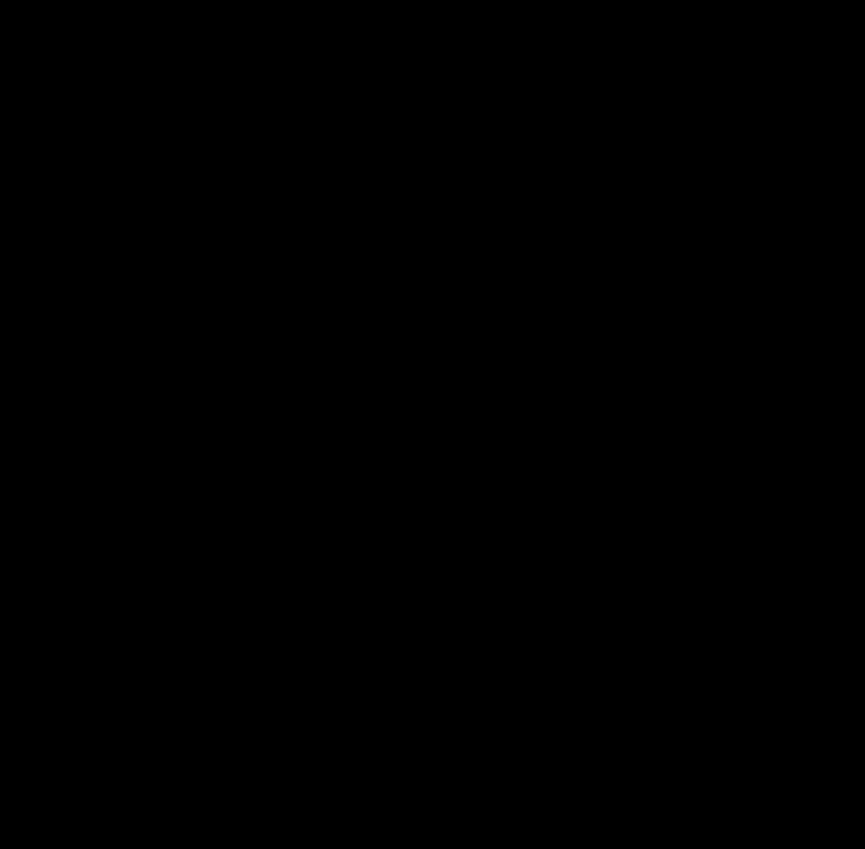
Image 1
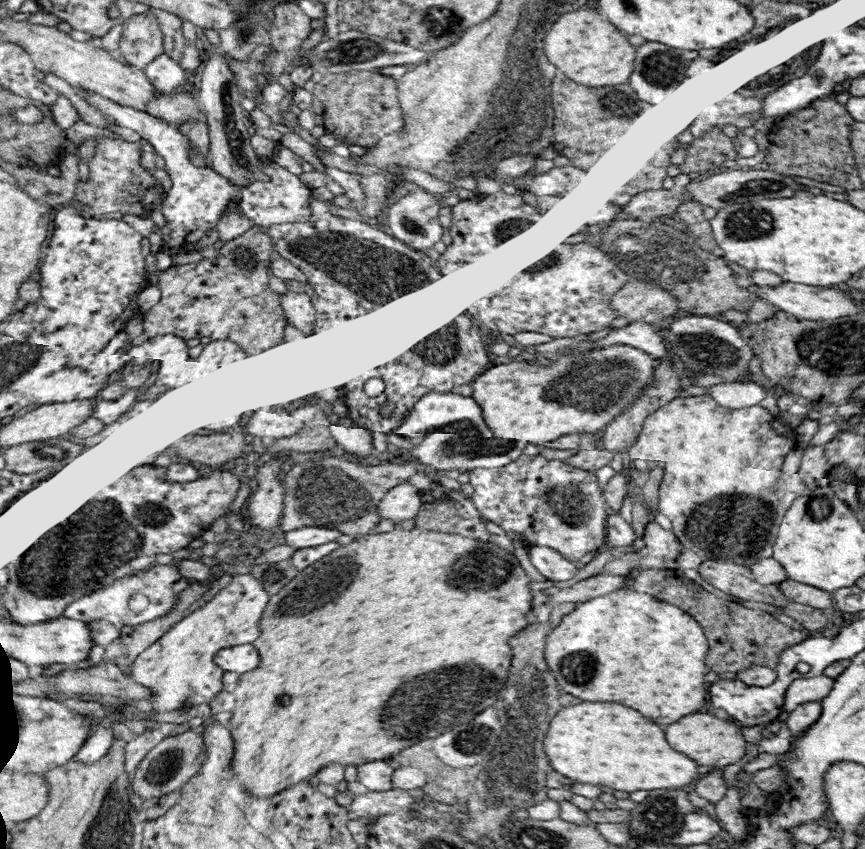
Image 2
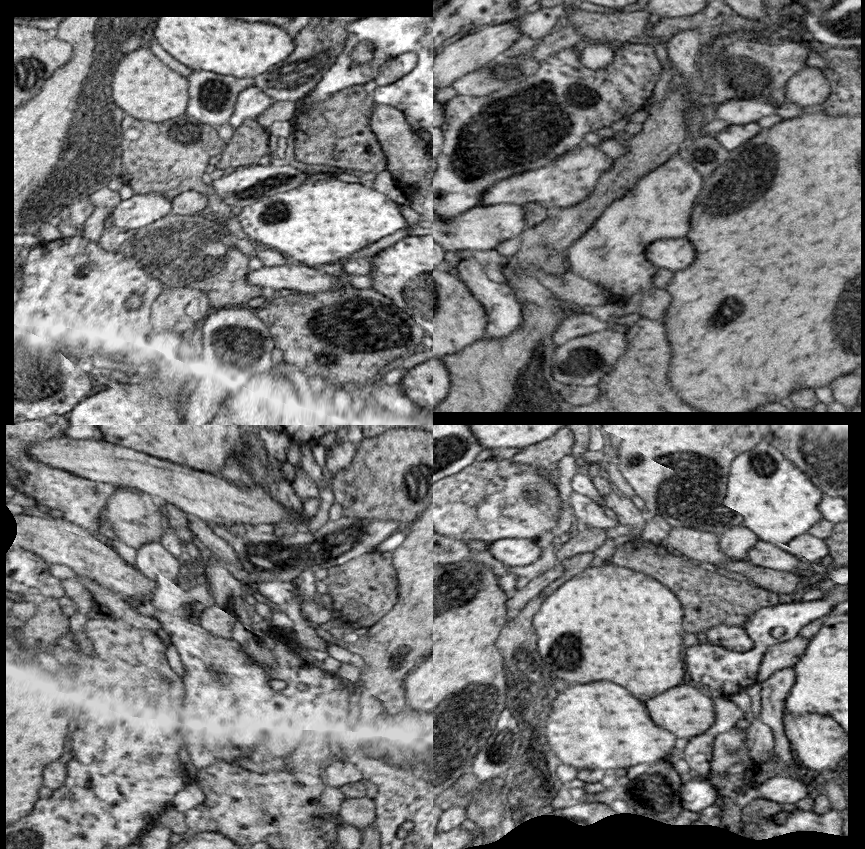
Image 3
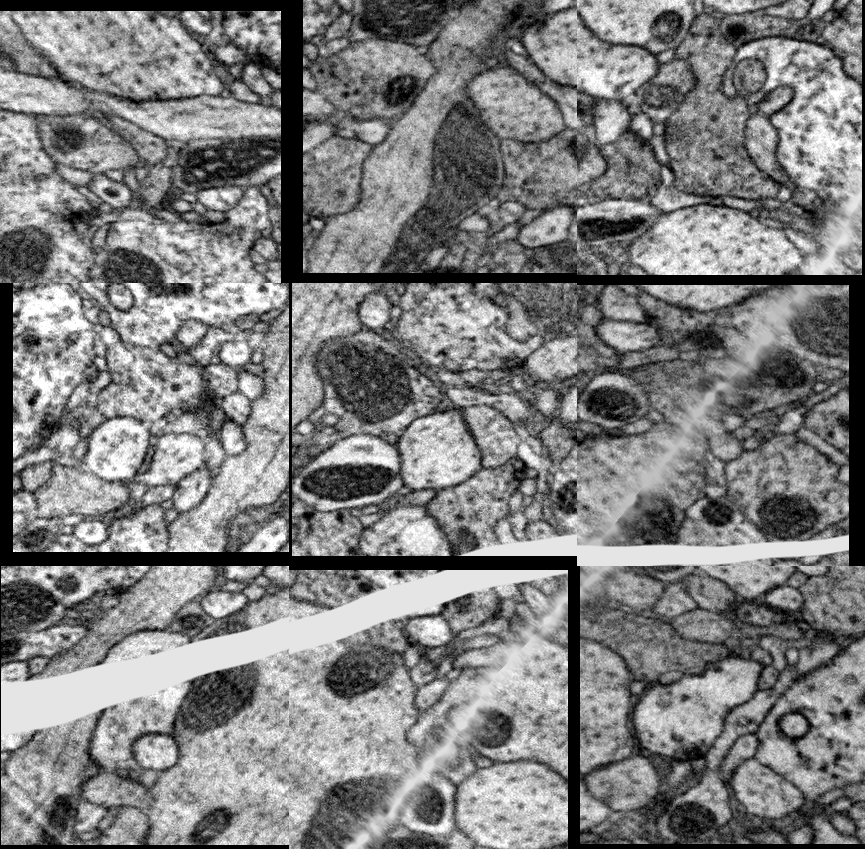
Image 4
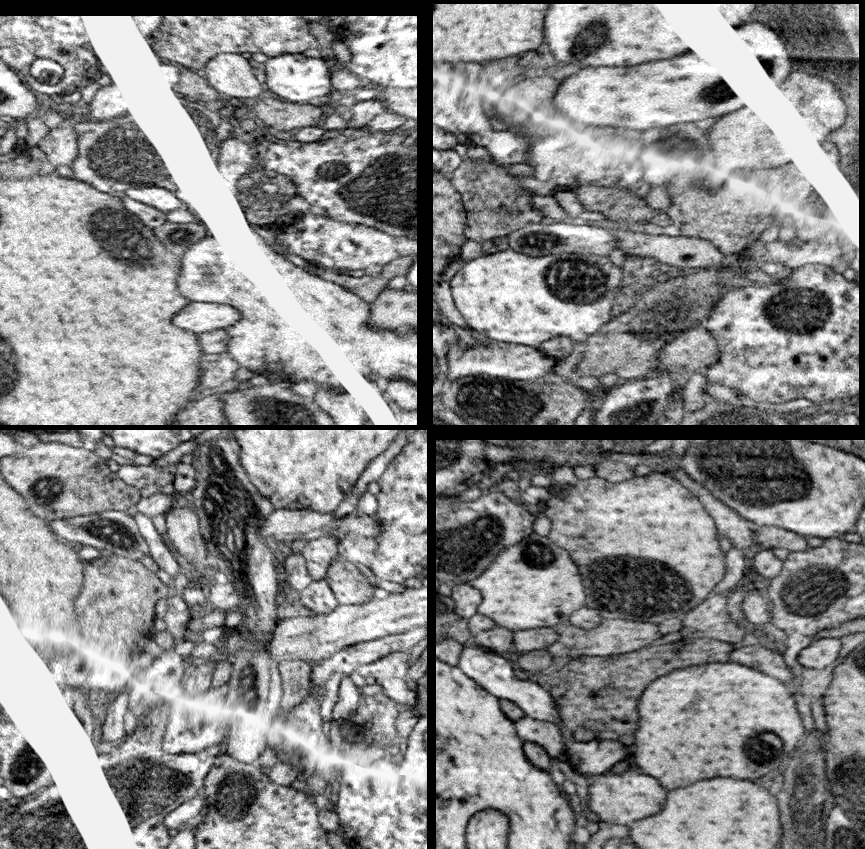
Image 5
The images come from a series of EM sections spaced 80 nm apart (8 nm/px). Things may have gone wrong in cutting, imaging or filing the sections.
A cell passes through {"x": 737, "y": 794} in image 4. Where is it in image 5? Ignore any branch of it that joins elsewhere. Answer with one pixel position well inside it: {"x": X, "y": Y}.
{"x": 486, "y": 836}

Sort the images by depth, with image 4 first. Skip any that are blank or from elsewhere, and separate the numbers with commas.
4, 3, 2, 5

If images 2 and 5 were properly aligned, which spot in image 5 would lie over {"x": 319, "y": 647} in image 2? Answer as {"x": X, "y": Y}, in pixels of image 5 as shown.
{"x": 112, "y": 310}

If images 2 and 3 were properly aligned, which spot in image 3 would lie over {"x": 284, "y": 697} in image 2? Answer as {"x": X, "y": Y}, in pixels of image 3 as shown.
{"x": 736, "y": 301}

